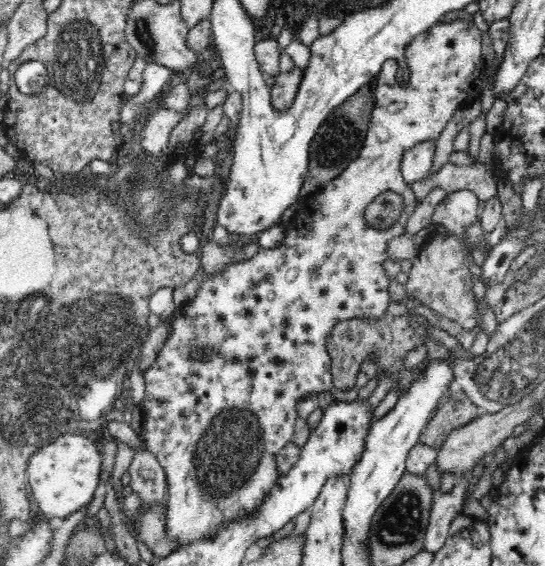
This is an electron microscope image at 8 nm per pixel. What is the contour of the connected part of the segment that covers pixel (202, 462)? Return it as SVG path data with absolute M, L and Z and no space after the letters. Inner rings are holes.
M456 19L446 22L432 23L428 29L420 31L418 35L414 35L406 45L404 45L404 57L409 65L411 71L411 77L406 85L401 85L396 82L396 70L397 62L395 57L388 57L384 59L378 71L374 77L374 101L372 103L371 117L369 126L366 133L365 141L363 142L362 150L359 151L358 157L356 157L348 166L340 173L334 180L331 180L326 186L324 186L320 192L315 194L310 203L307 200L300 200L296 202L295 215L292 218L288 228L288 235L285 237L285 241L282 242L280 247L276 249L262 248L257 251L251 259L243 262L230 263L229 267L224 269L222 275L206 281L199 287L197 294L193 300L183 305L176 313L175 320L173 321L173 328L164 344L164 347L160 350L160 353L156 356L153 364L150 368L144 371L143 377L145 378L145 395L143 398L143 431L144 445L148 451L155 453L157 460L163 467L164 475L166 476L166 499L163 504L164 509L164 536L166 540L170 540L174 544L174 549L182 549L190 544L193 544L198 540L205 540L206 538L212 538L221 532L229 523L243 522L244 520L253 520L263 508L266 500L272 495L274 488L277 488L281 473L277 466L277 455L280 450L290 441L290 437L294 435L294 423L299 417L295 412L296 404L299 400L306 398L311 392L318 393L320 391L330 391L331 395L340 402L354 402L357 397L358 391L364 387L370 379L374 379L374 371L376 366L370 360L364 360L362 366L359 368L359 373L353 380L353 386L347 390L337 389L331 378L331 357L325 346L326 335L330 331L330 327L334 325L338 319L348 319L348 317L356 317L356 315L380 315L388 301L390 301L390 294L388 294L389 280L388 274L386 274L382 263L388 258L386 253L388 241L396 235L402 235L406 229L406 222L408 217L414 212L417 205L414 192L410 189L404 177L402 176L402 161L406 151L414 148L414 145L432 139L436 141L446 123L452 119L452 115L460 105L465 102L472 101L475 98L481 97L483 93L482 81L486 78L487 69L482 56L482 32L472 23ZM384 191L394 191L394 193L400 193L404 198L404 209L400 213L400 217L386 229L376 229L368 225L365 219L366 207ZM303 216L310 216L307 219L307 223L310 223L309 227L312 228L309 234L308 229L303 229L305 220Z

